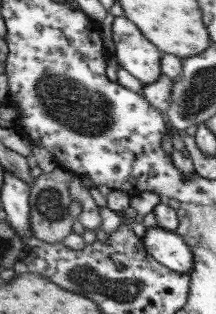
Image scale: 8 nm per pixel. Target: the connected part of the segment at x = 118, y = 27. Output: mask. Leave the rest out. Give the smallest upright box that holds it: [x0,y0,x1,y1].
[111,17,162,85]

